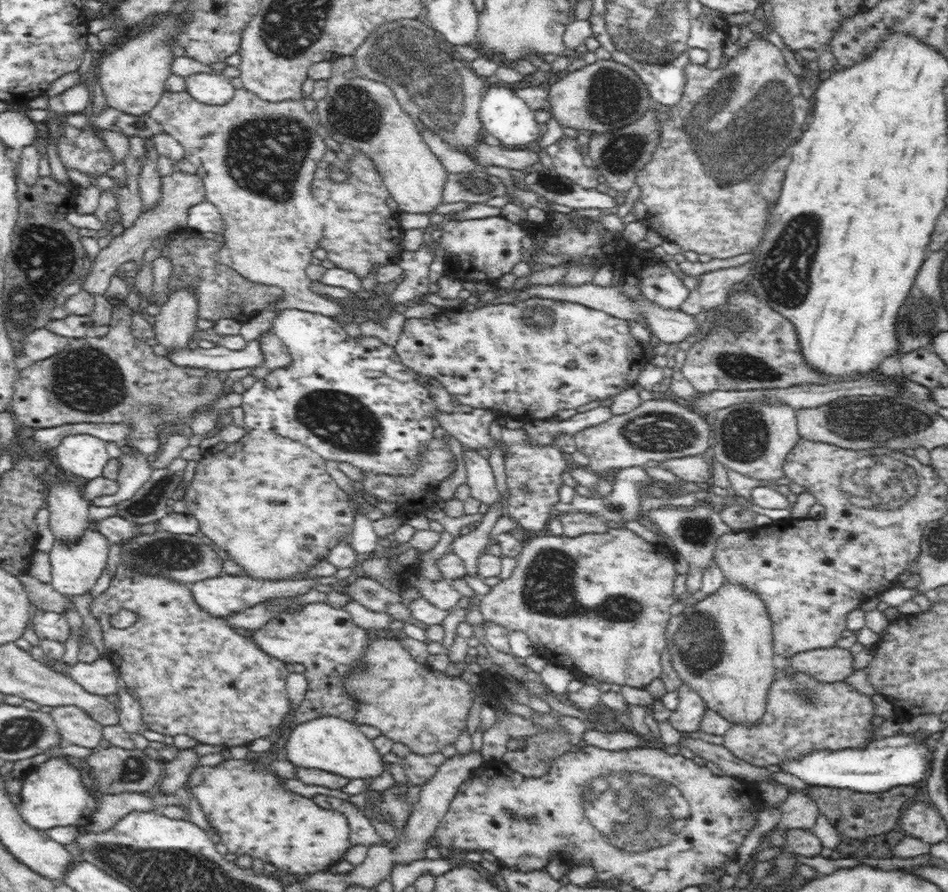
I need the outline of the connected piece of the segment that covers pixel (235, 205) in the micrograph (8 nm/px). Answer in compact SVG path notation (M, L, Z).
M243 88L236 89L234 97L227 104L212 106L197 102L185 91L180 93L165 91L160 98L159 104L156 105L153 110L150 110L147 116L156 120L156 122L162 126L164 132L168 133L184 147L185 157L191 164L195 165L197 173L201 176L204 186L206 187L205 200L211 202L223 217L224 231L222 235L225 238L225 242L219 250L219 260L252 282L278 287L283 290L281 298L272 303L272 310L275 310L274 319L278 316L278 313L283 313L287 309L312 312L332 318L338 316L338 314L344 314L345 306L340 306L340 304L327 300L312 291L310 288L312 280L305 273L305 268L309 266L310 260L312 260L312 250L316 250L316 248L319 247L322 238L323 218L312 193L313 176L316 174L317 168L322 164L324 152L328 152L327 146L324 146L322 136L320 136L318 130L316 130L316 124L314 124L315 115L308 114L300 102L292 102L292 100L290 100L275 104L274 102L261 100L260 97L255 96L252 92L248 92Z

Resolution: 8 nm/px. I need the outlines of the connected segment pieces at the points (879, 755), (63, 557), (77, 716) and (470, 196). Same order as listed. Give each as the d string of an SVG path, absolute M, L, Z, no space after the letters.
M898 733L881 739L870 741L865 749L815 750L805 757L790 758L790 762L782 762L784 772L790 772L804 780L807 785L829 788L846 788L849 791L862 793L880 793L901 785L914 785L920 782L930 764L930 749L927 741L919 739L914 733Z
M86 530L76 543L60 542L55 539L48 552L51 563L51 582L49 584L53 590L66 597L91 592L96 580L102 574L102 570L107 566L109 545L109 538L104 537L97 530Z
M74 705L53 707L49 713L64 743L84 748L99 746L103 738L103 726L94 721L89 713Z
M482 173L449 174L443 190L443 201L485 203L494 196L504 196L507 186L499 177Z

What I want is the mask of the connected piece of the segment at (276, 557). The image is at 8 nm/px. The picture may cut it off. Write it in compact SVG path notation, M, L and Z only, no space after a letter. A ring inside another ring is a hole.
M254 428L240 440L228 443L223 450L211 450L210 446L209 451L202 450L202 458L197 461L191 484L183 496L186 514L194 516L201 534L208 536L218 550L230 552L251 579L294 578L320 558L328 557L328 552L345 537L350 538L353 530L355 516L349 496L326 471L326 461L308 445Z

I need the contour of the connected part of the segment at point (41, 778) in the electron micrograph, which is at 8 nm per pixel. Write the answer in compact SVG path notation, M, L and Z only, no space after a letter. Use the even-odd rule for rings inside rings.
M50 757L39 766L28 767L19 777L22 799L16 806L18 812L25 822L41 832L53 826L85 826L97 810L97 800L84 785L82 773L65 757Z

